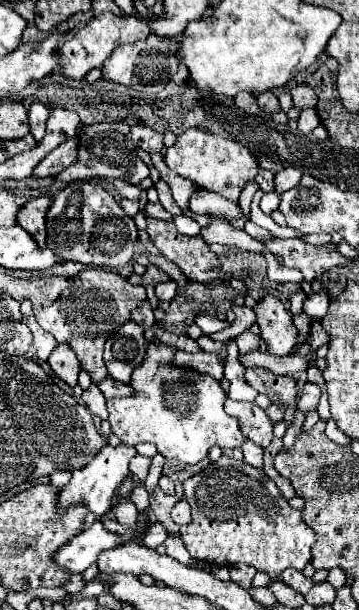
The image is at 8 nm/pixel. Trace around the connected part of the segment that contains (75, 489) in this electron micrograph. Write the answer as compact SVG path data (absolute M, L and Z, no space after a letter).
M106 445L86 467L72 471L70 481L60 489L60 497L56 501L56 515L66 513L66 509L70 509L74 505L84 505L94 515L106 515L110 511L110 507L112 507L112 495L114 495L116 487L130 473L128 463L136 453L138 451L134 447L130 447L130 445L118 445L118 447Z

